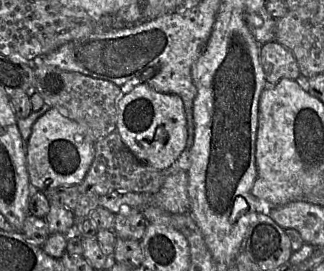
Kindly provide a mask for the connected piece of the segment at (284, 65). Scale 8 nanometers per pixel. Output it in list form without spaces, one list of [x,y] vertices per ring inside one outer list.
[[[276,41],[267,42],[260,46],[260,60],[267,85],[275,85],[281,79],[296,80],[300,75],[294,55]]]

